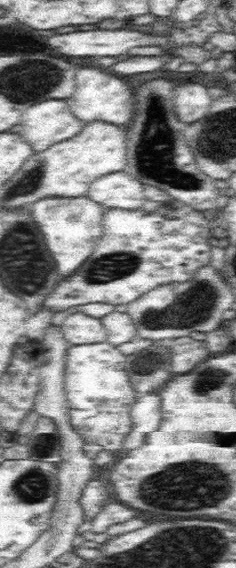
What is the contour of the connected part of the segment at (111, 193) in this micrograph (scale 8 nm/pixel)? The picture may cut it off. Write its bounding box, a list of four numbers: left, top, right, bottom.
[85,171,145,211]

